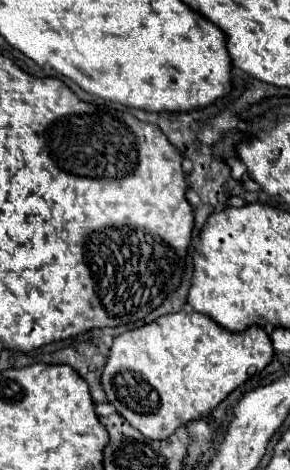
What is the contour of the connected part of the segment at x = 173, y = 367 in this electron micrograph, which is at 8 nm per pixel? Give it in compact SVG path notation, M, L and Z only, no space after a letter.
M179 311L173 315L161 315L147 325L117 335L103 367L101 385L107 393L107 401L131 423L131 427L139 429L149 439L167 439L179 425L209 415L233 389L245 383L245 379L263 371L271 359L273 345L261 327L251 325L241 333L231 333L207 315Z

